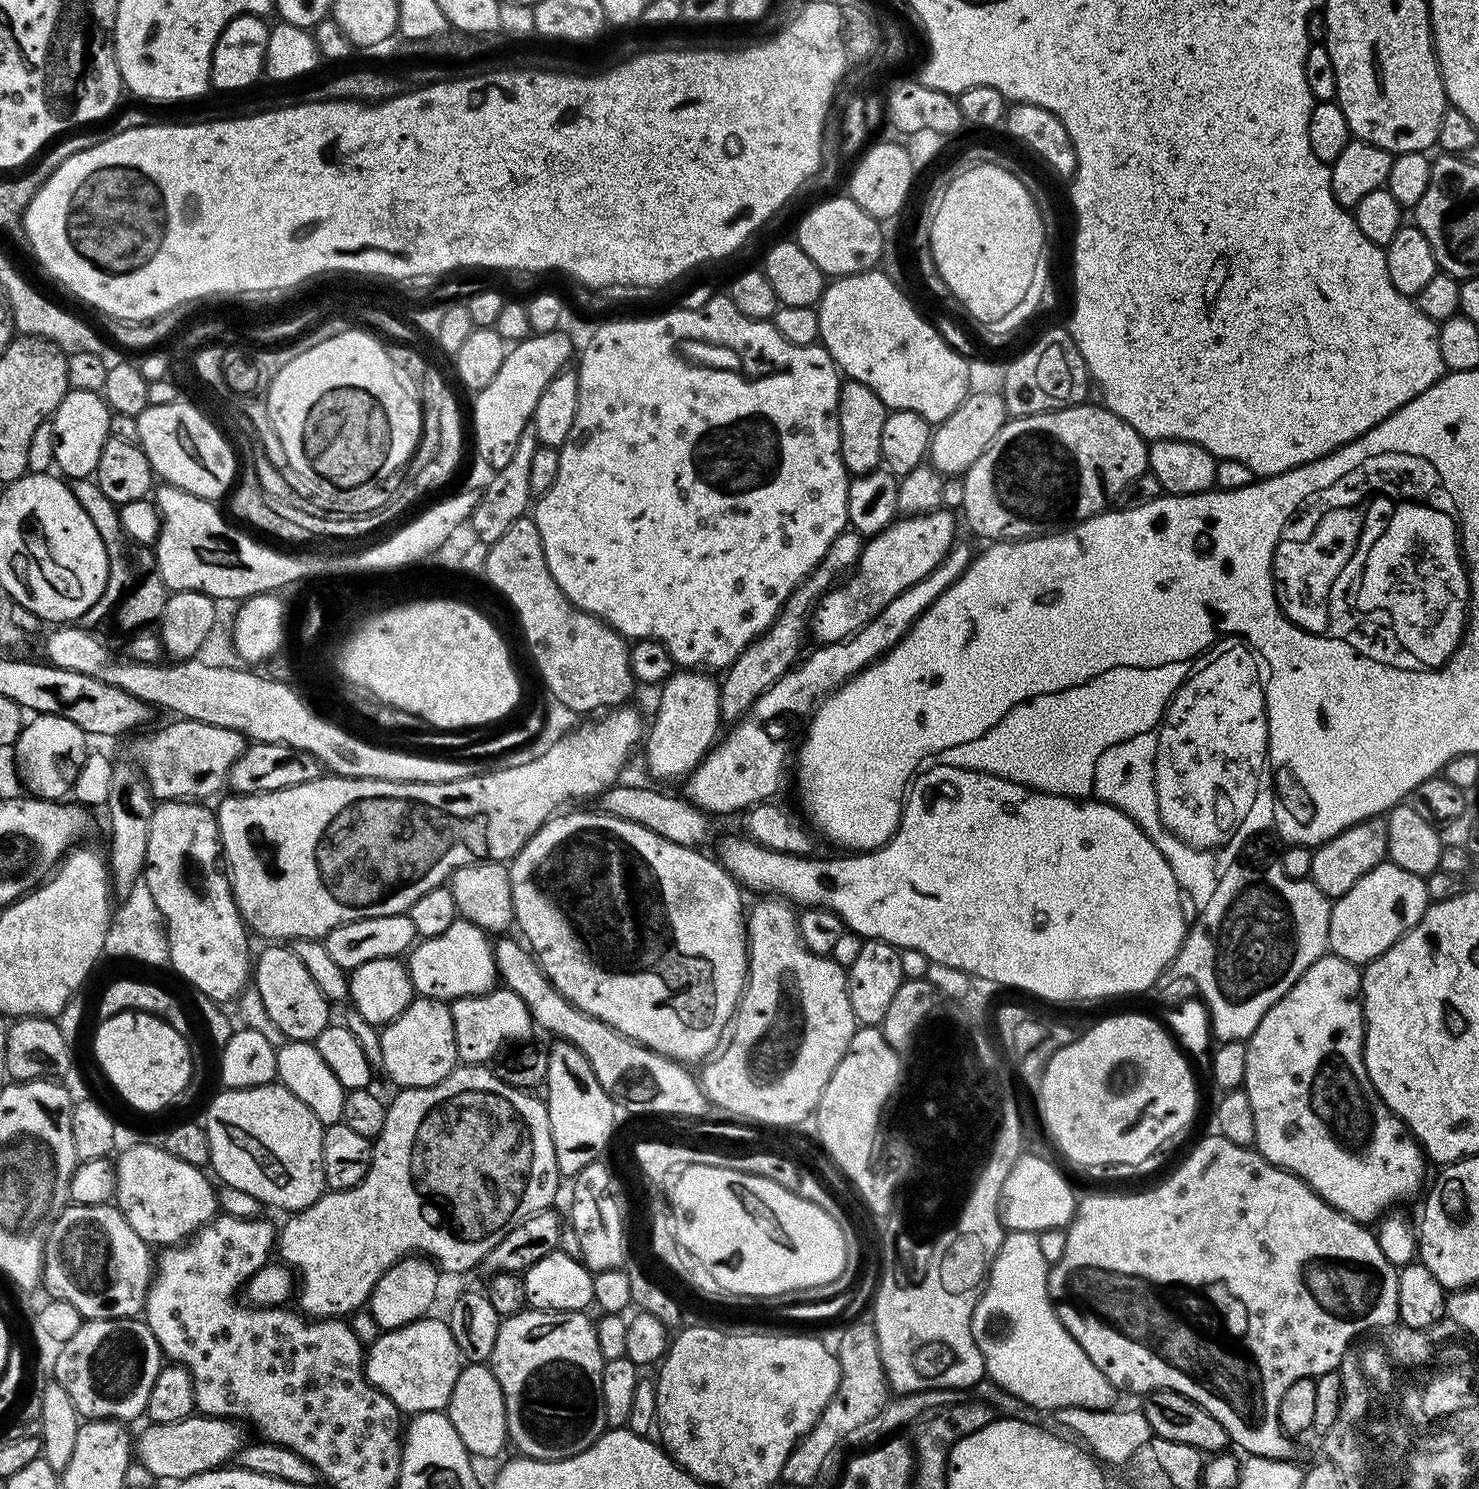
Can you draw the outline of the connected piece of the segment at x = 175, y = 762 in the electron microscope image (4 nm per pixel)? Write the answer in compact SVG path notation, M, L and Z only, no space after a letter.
M176 718L171 722L173 724L168 724L165 728L160 728L157 732L142 737L136 744L137 758L135 759L138 761L140 771L144 773L144 779L147 780L153 797L160 802L165 800L204 802L209 799L207 796L212 796L215 792L223 793L234 762L238 762L238 758L244 753L246 737L240 732L226 730L222 726L210 726L206 722L197 720Z

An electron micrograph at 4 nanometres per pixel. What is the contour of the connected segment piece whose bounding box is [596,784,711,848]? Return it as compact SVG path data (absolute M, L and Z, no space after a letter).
M615 784L598 795L596 806L599 811L607 813L608 816L622 818L624 821L638 822L668 841L677 842L687 848L699 847L700 843L707 838L711 819L690 800L682 796L681 798L670 796L650 788L622 785Z

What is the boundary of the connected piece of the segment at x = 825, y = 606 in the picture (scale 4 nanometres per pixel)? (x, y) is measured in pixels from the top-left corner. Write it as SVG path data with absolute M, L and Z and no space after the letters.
M948 510L908 514L893 520L890 527L871 537L847 579L829 590L812 609L811 639L813 636L820 644L833 644L854 634L882 614L902 590L929 576L957 543L956 520L952 516L955 515Z

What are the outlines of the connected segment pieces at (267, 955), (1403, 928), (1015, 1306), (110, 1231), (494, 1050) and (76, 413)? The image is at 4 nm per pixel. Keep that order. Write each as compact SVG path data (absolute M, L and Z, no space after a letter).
M272 942L264 947L268 948L258 952L254 960L254 988L259 992L267 1014L289 1041L316 1041L318 1034L322 1034L322 1030L328 1027L330 1023L328 999L322 994L322 990L318 990L314 978L310 976L309 970L306 970L306 966L302 964L302 959L298 958L291 946L285 946L280 942Z
M1391 862L1379 864L1370 874L1362 874L1346 894L1335 897L1328 931L1331 955L1367 966L1419 922L1429 903L1425 877L1410 874L1410 870Z
M1034 1232L1007 1233L1003 1246L992 1263L992 1271L987 1273L986 1283L980 1295L979 1307L989 1308L992 1312L1004 1312L1008 1319L1008 1331L1002 1336L977 1335L976 1341L984 1355L984 1370L987 1379L1014 1394L1022 1404L1035 1408L1055 1410L1058 1408L1089 1408L1090 1410L1109 1411L1118 1396L1118 1389L1109 1382L1106 1374L1086 1358L1086 1350L1074 1342L1074 1338L1062 1326L1052 1299L1048 1296L1048 1269L1050 1265L1042 1258L1038 1247L1038 1235Z
M69 1203L67 1206L61 1207L56 1221L54 1221L51 1235L45 1242L44 1262L43 1262L43 1279L42 1288L49 1293L51 1299L61 1300L62 1302L70 1302L70 1306L74 1306L74 1310L78 1310L84 1320L126 1320L136 1318L143 1313L144 1303L148 1297L148 1288L152 1285L152 1277L154 1275L154 1252L153 1249L142 1238L138 1238L138 1234L134 1234L134 1230L130 1226L130 1222L126 1222L126 1218L120 1213L120 1209L107 1204L74 1204Z
M497 986L481 996L463 996L451 1001L450 1007L454 1018L454 1042L458 1046L459 1063L464 1066L487 1065L505 1046L527 1041L534 1029L526 1002L505 986Z
M72 388L65 394L55 416L50 420L52 428L56 431L55 467L61 468L59 471L65 477L70 476L68 478L75 481L91 477L95 473L98 457L102 455L102 446L106 446L110 435L108 427L112 417L113 413L100 392Z

